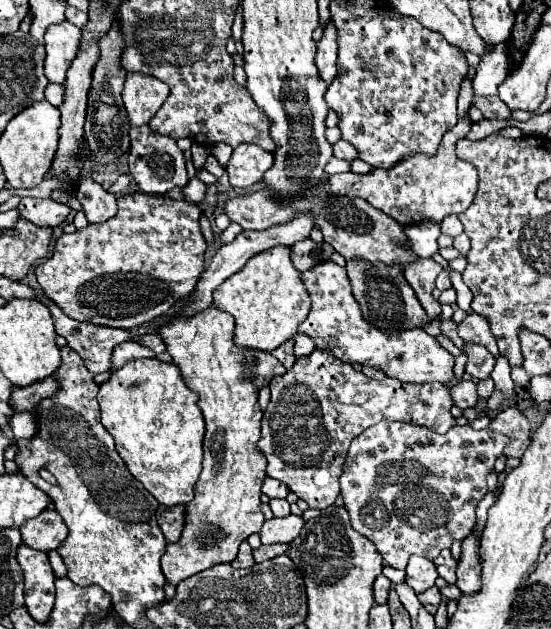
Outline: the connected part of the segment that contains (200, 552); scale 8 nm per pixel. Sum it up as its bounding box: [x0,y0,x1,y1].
[161,306,287,584]

